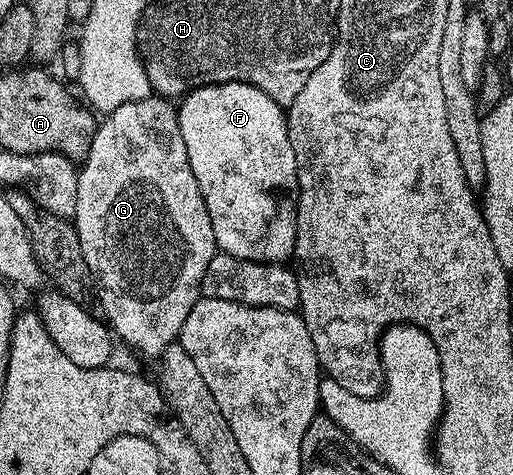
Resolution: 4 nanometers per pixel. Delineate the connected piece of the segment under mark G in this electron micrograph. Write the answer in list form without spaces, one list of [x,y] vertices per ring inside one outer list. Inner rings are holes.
[[[152,97],[133,101],[129,105],[121,105],[116,111],[110,112],[102,124],[96,126],[95,136],[91,139],[91,148],[86,151],[85,158],[78,168],[79,180],[77,181],[77,209],[73,216],[73,224],[80,238],[85,261],[91,270],[94,286],[99,289],[99,303],[103,306],[102,314],[109,324],[110,330],[119,335],[135,351],[140,351],[147,359],[158,360],[166,356],[168,347],[180,338],[185,317],[193,309],[193,305],[201,298],[201,284],[203,275],[209,269],[209,261],[217,253],[215,234],[211,218],[207,212],[207,203],[203,200],[201,189],[193,177],[193,169],[189,165],[189,157],[185,149],[185,141],[181,137],[179,116],[174,106],[170,107],[168,100],[163,97]]]

